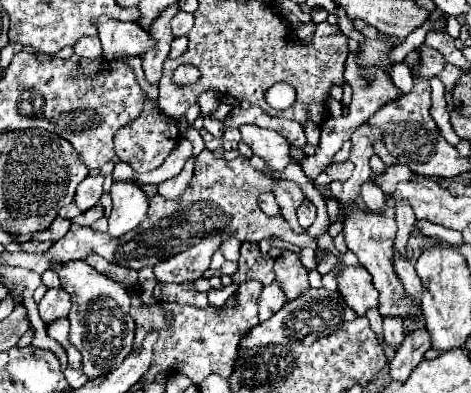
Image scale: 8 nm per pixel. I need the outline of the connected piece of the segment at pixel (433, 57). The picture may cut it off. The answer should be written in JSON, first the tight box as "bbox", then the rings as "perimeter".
{"bbox":[419,46,445,78],"perimeter":[[[423,46],[421,48],[421,64],[419,64],[419,76],[423,78],[431,78],[435,74],[439,74],[445,68],[445,58],[441,52],[437,52],[435,48]]]}

